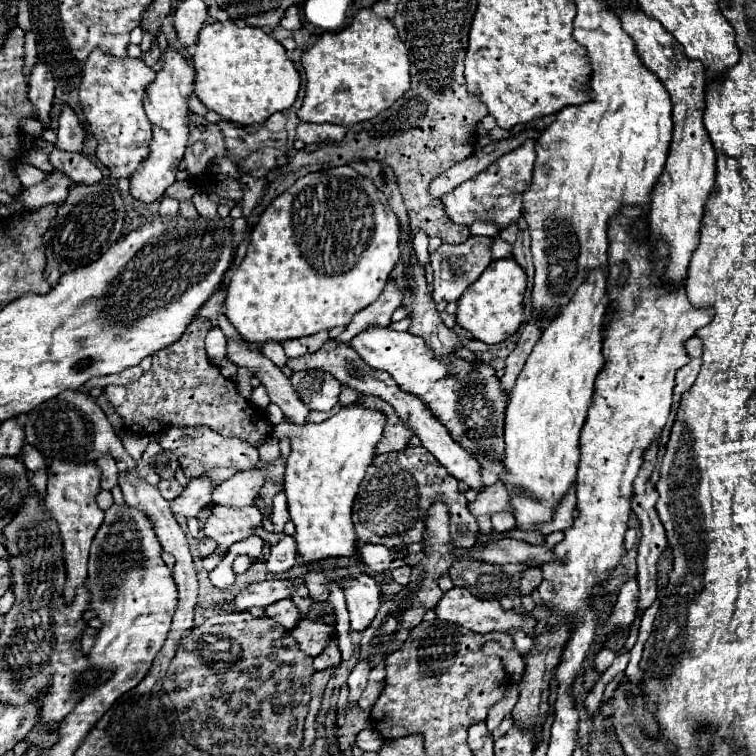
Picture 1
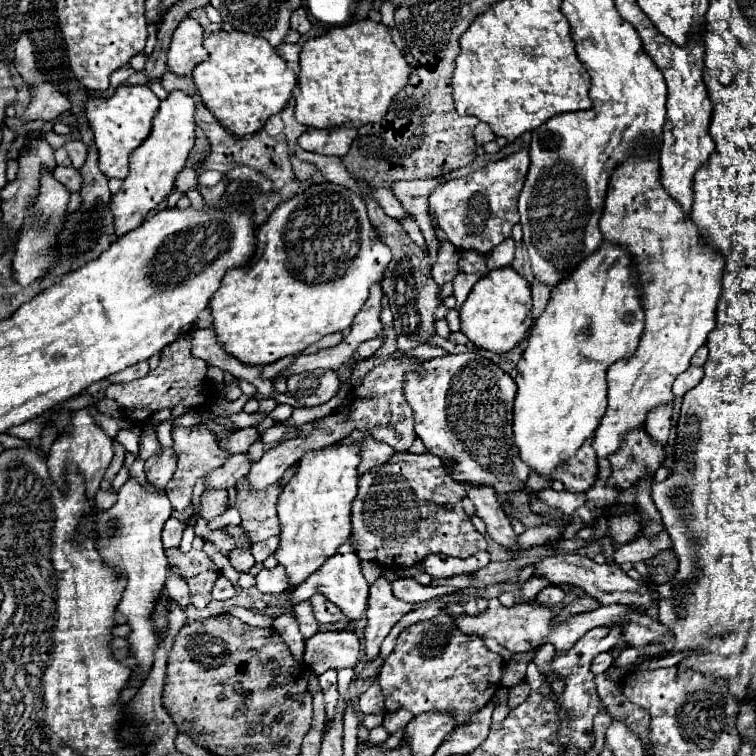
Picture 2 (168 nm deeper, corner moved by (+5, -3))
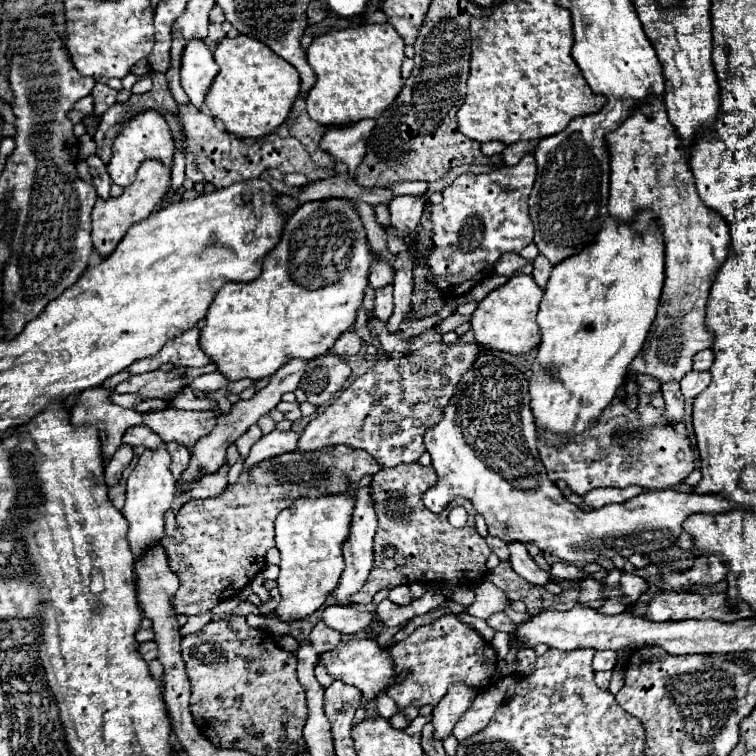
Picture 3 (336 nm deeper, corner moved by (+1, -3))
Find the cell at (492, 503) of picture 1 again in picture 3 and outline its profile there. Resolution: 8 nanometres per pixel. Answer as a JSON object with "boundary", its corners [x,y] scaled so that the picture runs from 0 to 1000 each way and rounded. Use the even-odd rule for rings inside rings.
{"boundary":[[[831,643],[831,646],[791,646],[791,648],[783,648],[772,656],[772,664],[770,669],[772,672],[796,672],[802,667],[810,667],[810,664],[828,664],[839,656],[844,656],[847,651],[852,651],[849,643]]]}

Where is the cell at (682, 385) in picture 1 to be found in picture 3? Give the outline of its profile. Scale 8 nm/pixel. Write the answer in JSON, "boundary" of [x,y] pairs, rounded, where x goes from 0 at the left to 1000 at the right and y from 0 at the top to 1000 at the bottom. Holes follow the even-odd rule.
{"boundary":[[[915,489],[910,492],[902,503],[902,521],[907,526],[921,526],[926,519],[931,519],[939,508],[939,492],[923,492],[923,489]]]}

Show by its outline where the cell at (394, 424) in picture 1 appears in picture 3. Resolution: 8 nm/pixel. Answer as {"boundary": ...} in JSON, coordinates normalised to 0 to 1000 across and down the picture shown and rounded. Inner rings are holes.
{"boundary":[[[434,590],[421,598],[384,598],[349,608],[347,614],[323,622],[315,630],[312,640],[302,640],[291,656],[270,659],[270,661],[249,661],[233,677],[233,704],[225,712],[214,712],[214,722],[222,733],[225,754],[235,762],[238,778],[228,791],[228,802],[233,812],[270,812],[278,810],[291,794],[302,794],[315,788],[315,783],[333,770],[333,765],[347,757],[352,746],[341,746],[352,730],[362,722],[362,690],[365,683],[384,672],[394,659],[423,659],[437,653],[452,653],[458,648],[458,638],[471,640],[484,627],[497,627],[503,616],[487,598],[468,595],[460,590]]]}

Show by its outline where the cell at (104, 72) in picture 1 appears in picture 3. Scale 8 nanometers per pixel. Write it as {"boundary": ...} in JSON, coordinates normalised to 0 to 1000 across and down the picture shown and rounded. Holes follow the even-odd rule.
{"boundary":[[[188,148],[164,164],[161,175],[151,185],[148,212],[143,214],[143,230],[151,243],[167,249],[180,238],[180,228],[190,212],[212,212],[222,222],[228,222],[230,212],[230,185],[220,159],[209,148]]]}

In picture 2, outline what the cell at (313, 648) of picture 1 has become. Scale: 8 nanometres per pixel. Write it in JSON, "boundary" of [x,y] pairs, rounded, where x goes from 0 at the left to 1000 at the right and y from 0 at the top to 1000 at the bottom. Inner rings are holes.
{"boundary":[[[418,836],[418,841],[405,847],[402,878],[418,892],[434,884],[468,884],[474,876],[474,857],[476,849],[468,836]]]}

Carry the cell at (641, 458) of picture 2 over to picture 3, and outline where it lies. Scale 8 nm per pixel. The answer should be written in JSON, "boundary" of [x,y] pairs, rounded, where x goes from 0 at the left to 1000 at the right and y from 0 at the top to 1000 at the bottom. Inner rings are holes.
{"boundary":[[[862,497],[841,500],[849,500],[844,540],[836,542],[825,532],[812,529],[778,569],[767,577],[749,579],[743,590],[728,593],[728,587],[712,582],[714,606],[730,638],[746,635],[757,651],[772,656],[786,646],[828,646],[836,640],[847,640],[857,648],[881,648],[907,635],[918,622],[918,595],[910,569],[902,558],[886,558],[878,550],[876,508],[868,500],[862,503]]]}

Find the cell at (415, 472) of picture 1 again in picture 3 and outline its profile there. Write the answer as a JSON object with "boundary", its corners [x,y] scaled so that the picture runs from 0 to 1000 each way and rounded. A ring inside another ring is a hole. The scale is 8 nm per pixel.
{"boundary":[[[529,614],[524,619],[503,619],[503,624],[497,624],[492,630],[492,656],[497,661],[497,680],[500,680],[500,701],[497,701],[497,709],[495,709],[495,746],[492,746],[492,754],[487,759],[487,767],[484,772],[476,778],[474,786],[466,786],[466,796],[468,799],[489,799],[495,786],[508,780],[508,778],[524,778],[524,775],[534,775],[534,772],[545,772],[545,770],[558,770],[558,772],[582,772],[582,778],[598,778],[598,775],[624,775],[630,772],[630,767],[640,765],[643,762],[643,741],[648,735],[648,725],[643,720],[643,714],[630,704],[627,698],[627,680],[630,675],[624,672],[624,664],[622,661],[608,661],[603,659],[587,677],[582,680],[571,680],[561,672],[558,667],[558,653],[571,646],[577,640],[577,624],[566,616],[556,616],[556,614]],[[601,669],[614,669],[616,677],[619,677],[619,693],[614,698],[601,698],[595,690],[593,690],[593,680]],[[511,720],[519,720],[524,725],[524,733],[521,738],[508,738],[505,730],[508,730],[508,722]]]}

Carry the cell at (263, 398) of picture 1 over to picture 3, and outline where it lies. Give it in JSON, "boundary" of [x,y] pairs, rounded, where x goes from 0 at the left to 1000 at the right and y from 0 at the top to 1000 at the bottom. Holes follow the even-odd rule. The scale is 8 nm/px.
{"boundary":[[[370,532],[365,540],[368,540],[368,542],[376,548],[376,553],[381,553],[381,556],[394,556],[394,553],[399,550],[399,545],[397,545],[397,534],[394,534],[394,532],[386,532],[386,534]]]}

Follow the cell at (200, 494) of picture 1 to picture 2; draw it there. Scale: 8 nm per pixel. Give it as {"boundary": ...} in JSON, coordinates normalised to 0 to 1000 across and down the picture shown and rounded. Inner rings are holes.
{"boundary":[[[307,601],[294,619],[286,619],[270,630],[272,632],[270,643],[275,648],[307,646],[307,643],[312,643],[312,638],[317,632],[323,632],[328,627],[328,619],[331,619],[331,614],[328,614],[328,606],[323,601]]]}

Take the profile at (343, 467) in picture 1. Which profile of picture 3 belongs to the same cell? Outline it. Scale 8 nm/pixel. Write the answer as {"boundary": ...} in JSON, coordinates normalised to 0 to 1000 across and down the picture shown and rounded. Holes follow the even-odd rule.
{"boundary":[[[479,632],[474,640],[463,640],[460,651],[450,653],[450,656],[429,656],[421,661],[392,661],[389,672],[378,672],[376,677],[370,677],[368,688],[365,688],[365,725],[373,733],[373,743],[370,743],[370,762],[368,762],[368,780],[370,780],[370,799],[365,802],[362,812],[368,815],[368,820],[373,823],[389,823],[389,820],[399,820],[410,812],[415,812],[421,804],[429,802],[431,791],[444,780],[450,759],[452,759],[452,717],[460,706],[460,693],[466,688],[466,648],[474,643],[487,643],[489,632]]]}

